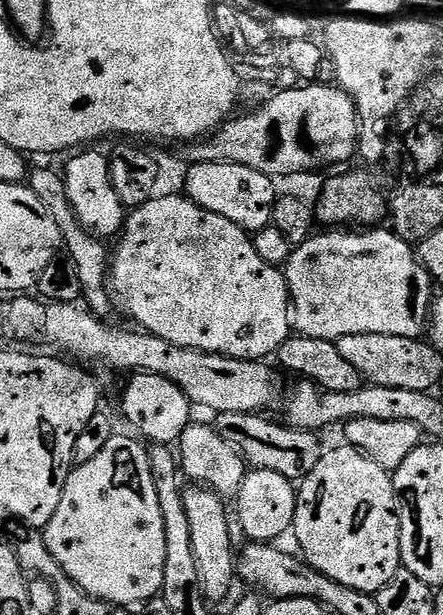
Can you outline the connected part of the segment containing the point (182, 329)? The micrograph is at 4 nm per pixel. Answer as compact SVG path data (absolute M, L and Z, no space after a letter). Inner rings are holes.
M157 195L144 205L131 210L127 214L123 229L118 234L118 240L110 253L110 293L120 304L124 313L129 313L137 321L139 328L145 333L153 333L155 337L166 339L178 347L187 349L201 349L203 353L217 353L223 357L233 357L239 361L264 361L271 358L282 343L290 336L290 298L288 295L288 281L277 266L266 263L254 251L254 243L249 230L238 223L230 223L230 219L222 219L222 215L214 215L214 211L206 211L198 207L187 195L180 197L163 197Z

